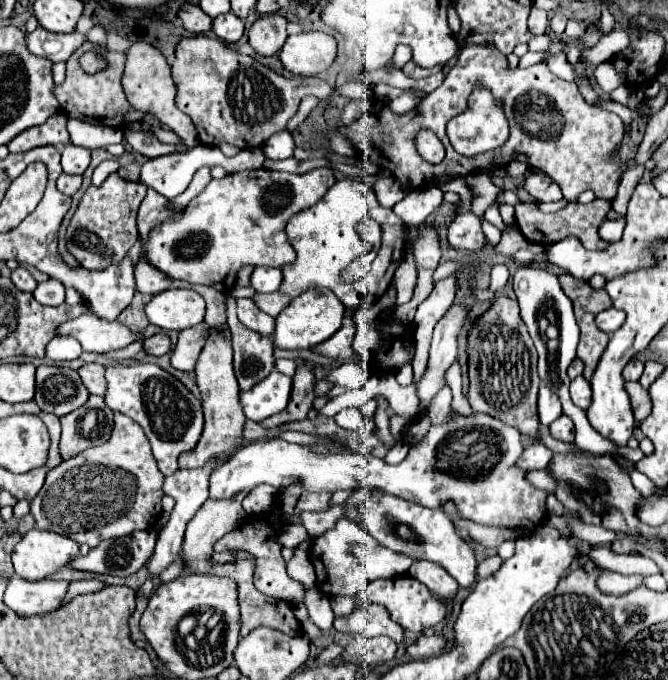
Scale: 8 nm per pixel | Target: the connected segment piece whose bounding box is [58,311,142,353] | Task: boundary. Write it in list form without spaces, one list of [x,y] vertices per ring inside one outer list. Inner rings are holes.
[[[88,311],[72,321],[66,321],[58,327],[58,335],[70,335],[80,341],[84,351],[104,353],[128,347],[134,341],[142,339],[142,333],[136,333],[122,325],[120,321],[100,319],[96,313]]]

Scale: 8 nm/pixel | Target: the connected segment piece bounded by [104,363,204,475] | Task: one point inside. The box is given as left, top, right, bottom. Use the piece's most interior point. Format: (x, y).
(171, 417)

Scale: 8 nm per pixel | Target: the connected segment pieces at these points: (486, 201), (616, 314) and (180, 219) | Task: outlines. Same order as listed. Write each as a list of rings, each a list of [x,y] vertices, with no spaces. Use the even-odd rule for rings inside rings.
[[[474,173],[474,175],[466,175],[466,183],[472,191],[472,203],[470,203],[470,211],[478,217],[484,215],[484,211],[494,203],[494,197],[500,193],[500,187],[494,185],[492,177],[488,177],[486,173]]]
[[[610,307],[610,309],[604,309],[602,313],[598,313],[596,325],[598,325],[604,333],[610,335],[610,333],[614,333],[618,327],[622,327],[624,319],[626,319],[624,311],[620,311],[620,309],[616,309],[616,307]]]
[[[318,167],[302,175],[254,169],[244,173],[230,173],[222,179],[212,179],[206,185],[206,189],[186,205],[184,211],[176,213],[174,219],[162,221],[148,233],[142,255],[152,267],[158,267],[158,271],[166,273],[172,279],[184,279],[192,285],[194,283],[212,285],[218,291],[228,293],[228,289],[232,289],[236,283],[238,269],[244,265],[282,267],[294,261],[294,249],[290,247],[284,231],[286,223],[298,211],[316,205],[324,197],[324,193],[332,187],[334,181],[336,179],[330,167]]]

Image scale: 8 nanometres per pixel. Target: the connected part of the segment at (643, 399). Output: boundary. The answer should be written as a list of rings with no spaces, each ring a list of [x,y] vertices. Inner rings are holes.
[[[626,383],[626,393],[630,395],[634,419],[636,419],[636,421],[644,421],[644,419],[650,415],[650,407],[652,407],[648,391],[642,389],[640,383]]]

